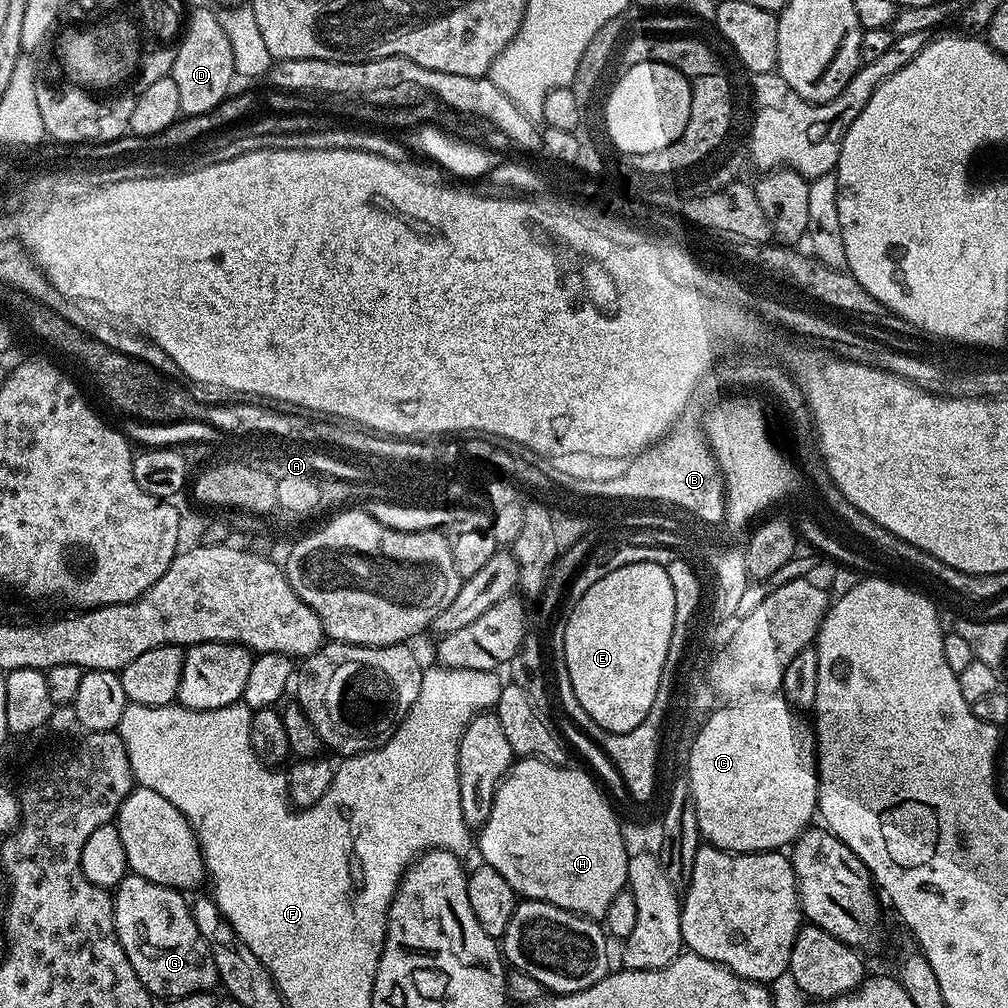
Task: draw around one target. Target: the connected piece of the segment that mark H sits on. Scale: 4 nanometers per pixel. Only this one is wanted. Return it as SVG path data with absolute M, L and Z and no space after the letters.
M520 758L513 763L496 787L490 818L486 818L478 832L480 856L484 859L481 861L498 870L512 891L525 900L541 900L577 916L603 918L610 902L625 891L629 854L622 842L621 821L616 820L607 798L600 793L601 785L582 769L568 767L531 758Z

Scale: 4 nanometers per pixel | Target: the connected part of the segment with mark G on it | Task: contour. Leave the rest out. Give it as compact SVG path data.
M135 874L125 876L114 889L112 920L116 923L116 937L126 958L130 958L130 966L134 966L144 987L156 998L175 998L191 992L206 992L215 989L218 984L211 950L199 933L189 901L184 901L184 896L183 891L155 884Z

